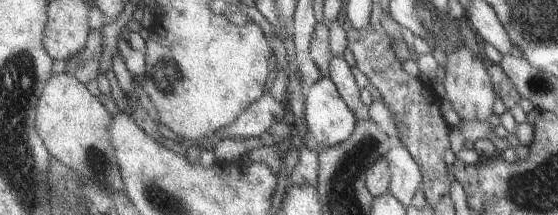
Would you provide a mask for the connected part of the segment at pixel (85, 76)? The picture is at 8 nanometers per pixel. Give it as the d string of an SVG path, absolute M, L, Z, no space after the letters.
M101 29L90 33L90 41L81 54L66 63L66 71L74 75L84 84L93 81L101 73L101 57L103 57L103 35Z

